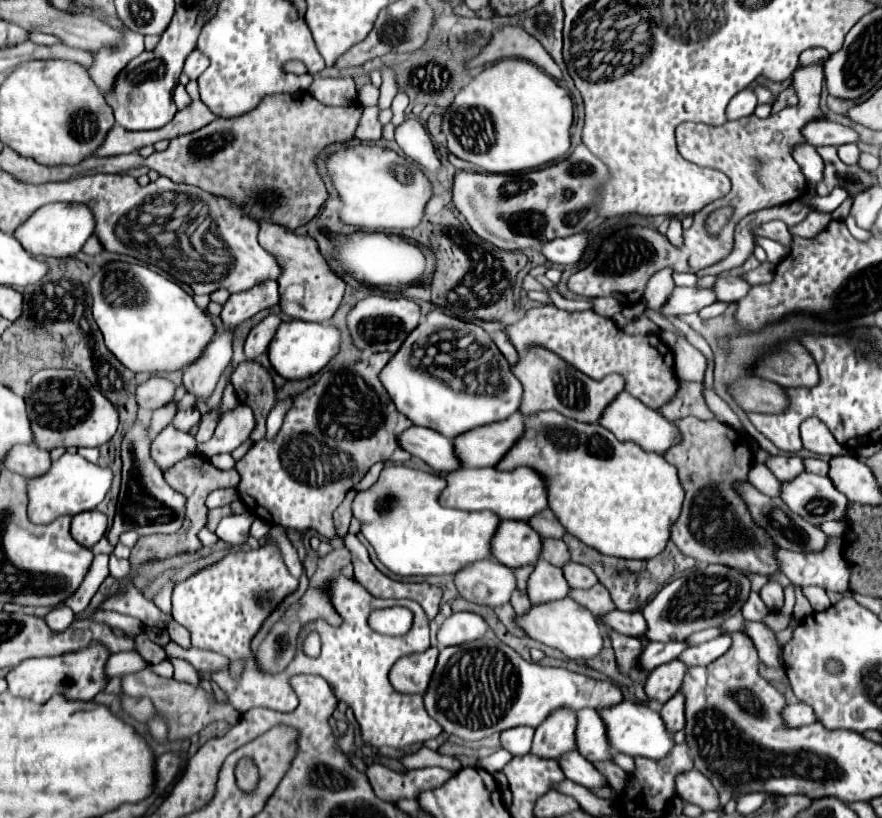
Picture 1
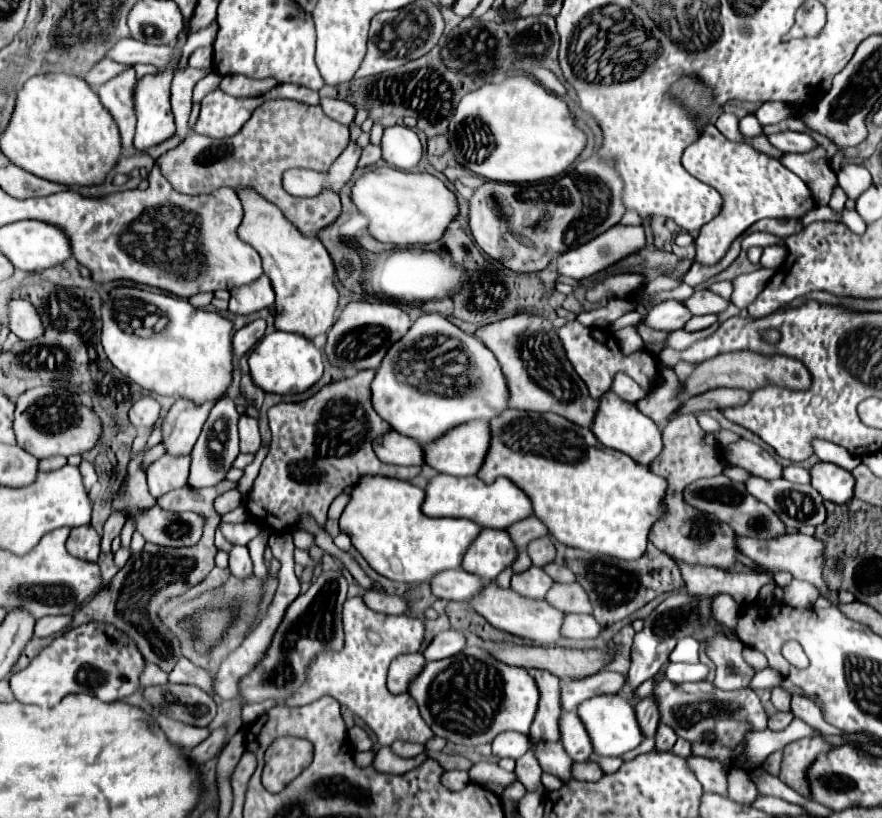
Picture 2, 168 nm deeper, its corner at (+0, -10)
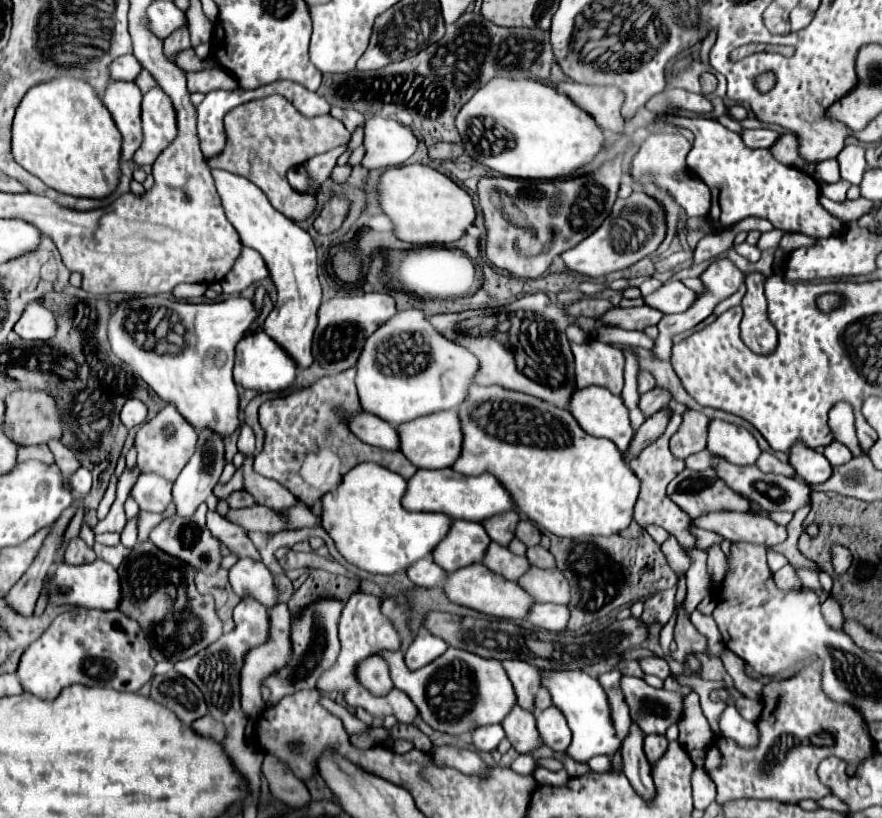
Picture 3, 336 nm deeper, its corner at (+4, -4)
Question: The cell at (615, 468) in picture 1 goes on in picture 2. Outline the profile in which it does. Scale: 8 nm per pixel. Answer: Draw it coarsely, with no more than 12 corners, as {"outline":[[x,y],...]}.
{"outline":[[503,410],[505,476],[565,546],[639,558],[667,488],[559,414]]}

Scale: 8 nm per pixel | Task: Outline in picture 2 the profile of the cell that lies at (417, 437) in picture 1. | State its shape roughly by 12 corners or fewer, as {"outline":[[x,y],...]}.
{"outline":[[395,430],[373,440],[381,462],[421,466],[423,448]]}

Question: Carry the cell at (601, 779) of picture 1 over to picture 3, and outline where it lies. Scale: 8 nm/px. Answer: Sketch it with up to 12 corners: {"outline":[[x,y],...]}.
{"outline":[[519,706],[503,720],[507,740],[519,754],[543,746],[535,716]]}

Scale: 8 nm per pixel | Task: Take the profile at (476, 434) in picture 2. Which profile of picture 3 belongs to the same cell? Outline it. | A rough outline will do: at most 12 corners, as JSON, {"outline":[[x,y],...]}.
{"outline":[[457,410],[401,424],[417,468],[449,468],[463,450]]}

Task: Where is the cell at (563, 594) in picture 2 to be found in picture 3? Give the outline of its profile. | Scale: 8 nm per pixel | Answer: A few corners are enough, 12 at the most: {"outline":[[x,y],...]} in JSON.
{"outline":[[559,568],[531,570],[519,584],[535,602],[567,604],[569,584]]}

